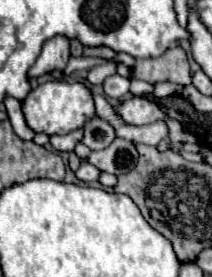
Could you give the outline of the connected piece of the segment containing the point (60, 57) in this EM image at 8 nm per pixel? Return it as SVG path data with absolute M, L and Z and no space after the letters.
M53 36L43 44L43 50L37 62L27 72L29 78L39 78L51 70L65 70L69 60L69 38L67 36Z

